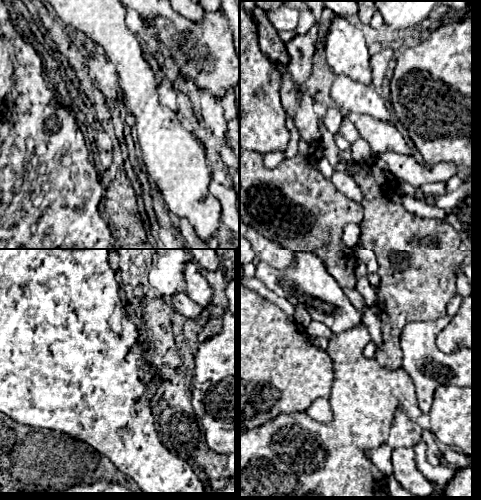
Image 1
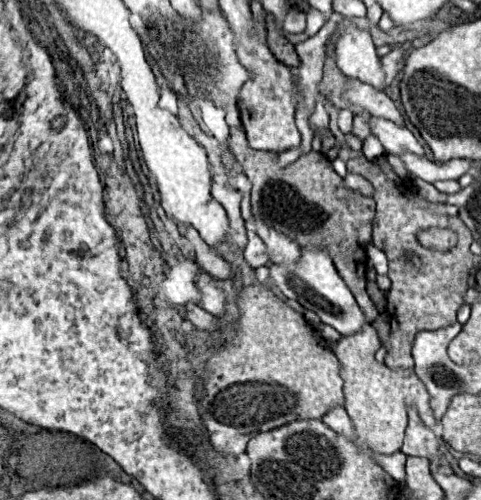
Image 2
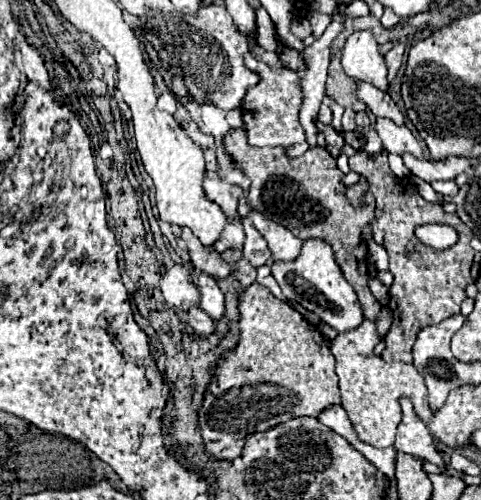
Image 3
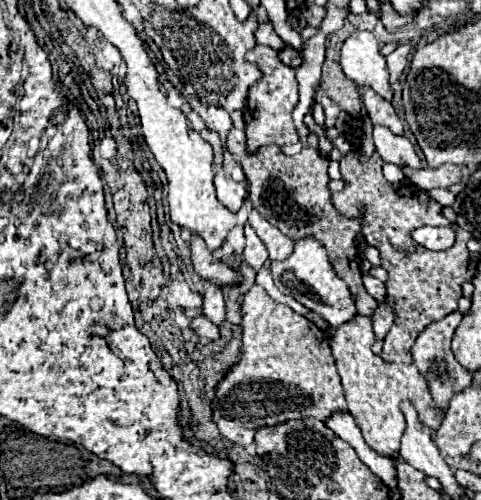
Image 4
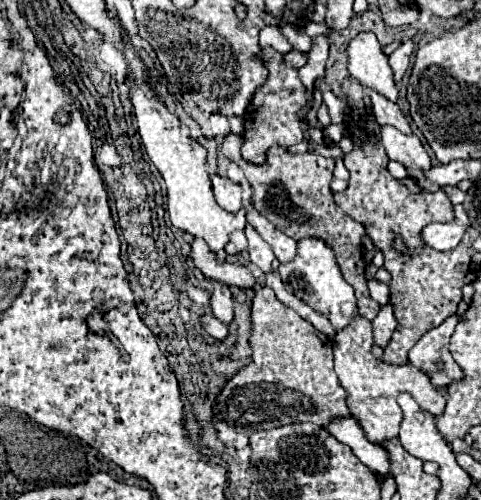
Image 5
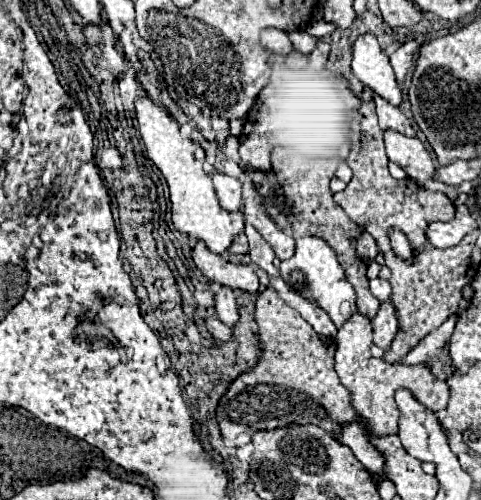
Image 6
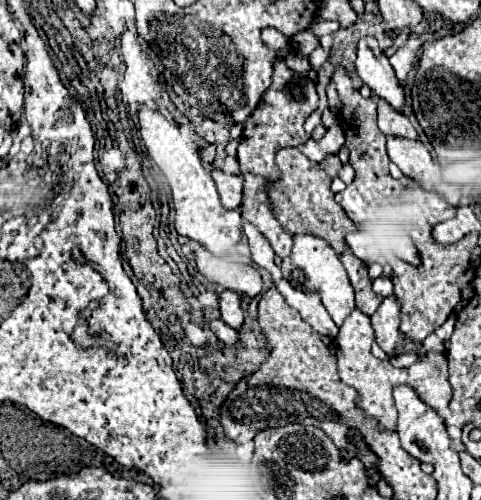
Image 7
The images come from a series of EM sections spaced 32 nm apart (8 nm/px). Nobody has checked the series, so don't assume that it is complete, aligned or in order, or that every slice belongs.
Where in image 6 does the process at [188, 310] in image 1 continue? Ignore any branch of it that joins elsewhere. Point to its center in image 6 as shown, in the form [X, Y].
[223, 333]

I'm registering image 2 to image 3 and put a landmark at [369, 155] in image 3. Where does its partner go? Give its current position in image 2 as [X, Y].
[369, 158]

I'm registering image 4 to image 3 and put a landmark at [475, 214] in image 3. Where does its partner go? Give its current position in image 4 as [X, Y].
[470, 219]

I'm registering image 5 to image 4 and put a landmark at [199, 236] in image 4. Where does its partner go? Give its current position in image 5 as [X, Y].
[198, 236]

